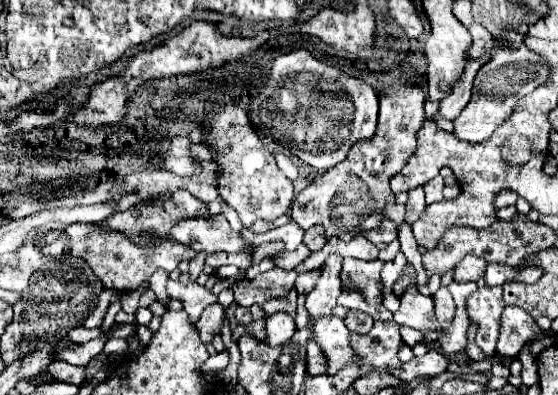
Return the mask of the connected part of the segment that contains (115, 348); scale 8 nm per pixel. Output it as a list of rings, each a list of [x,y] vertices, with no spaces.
[[[112,338],[104,346],[102,352],[106,352],[106,354],[124,354],[124,352],[128,352],[128,340],[124,340],[124,338]]]

